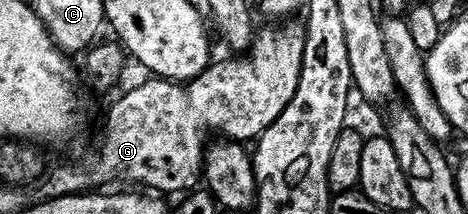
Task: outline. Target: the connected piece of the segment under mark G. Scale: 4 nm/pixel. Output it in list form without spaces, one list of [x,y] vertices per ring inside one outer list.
[[[284,21],[275,29],[261,28],[252,37],[249,51],[242,56],[228,56],[212,61],[201,74],[185,85],[166,78],[151,76],[147,82],[134,90],[120,93],[111,104],[107,117],[103,120],[103,133],[92,152],[84,154],[80,160],[59,164],[48,171],[48,197],[74,196],[80,192],[102,189],[110,180],[127,178],[145,184],[152,191],[187,192],[194,189],[202,177],[203,153],[205,151],[206,130],[215,130],[226,139],[249,142],[256,139],[268,128],[281,110],[288,105],[300,81],[300,66],[303,65],[304,34],[306,27],[299,21]]]

